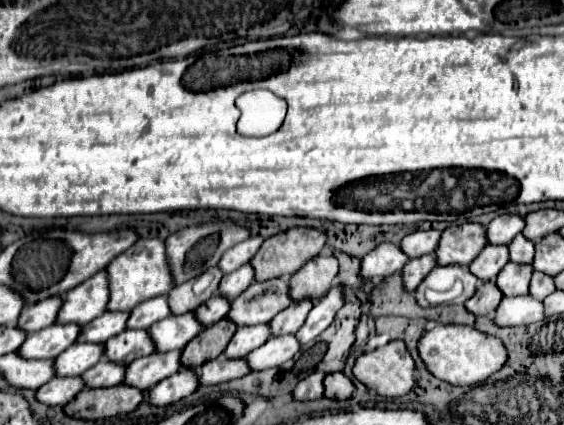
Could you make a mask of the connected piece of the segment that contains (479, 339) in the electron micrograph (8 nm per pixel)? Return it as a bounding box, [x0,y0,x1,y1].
[419,325,509,385]

